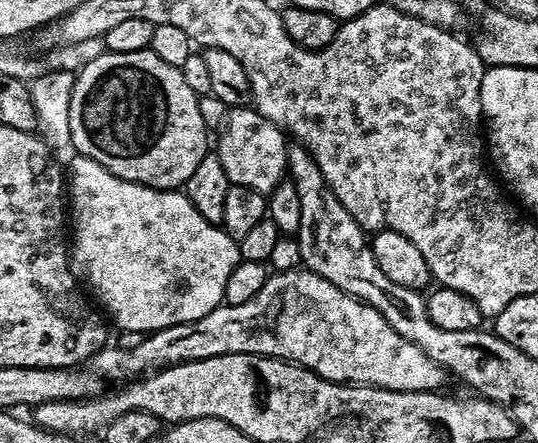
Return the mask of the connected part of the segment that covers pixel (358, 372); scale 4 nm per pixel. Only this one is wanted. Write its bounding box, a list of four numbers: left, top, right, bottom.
[89,267,448,393]

